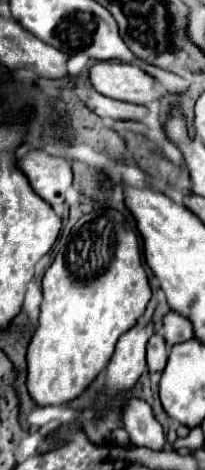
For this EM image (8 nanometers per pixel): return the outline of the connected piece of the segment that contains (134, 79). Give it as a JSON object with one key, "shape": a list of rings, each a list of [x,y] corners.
{"shape":[[[97,63],[89,71],[91,85],[101,93],[117,101],[149,105],[161,99],[161,93],[155,89],[153,77],[127,63]]]}

